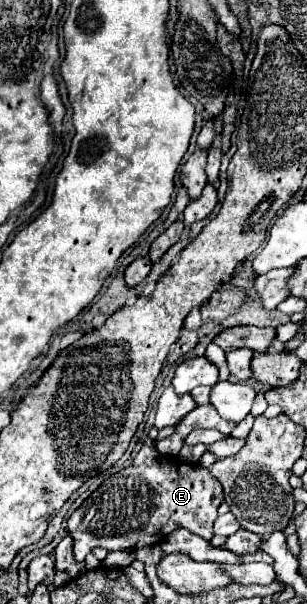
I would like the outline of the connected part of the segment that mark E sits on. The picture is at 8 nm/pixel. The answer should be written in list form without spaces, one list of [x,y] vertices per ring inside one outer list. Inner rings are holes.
[[[142,445],[138,455],[134,457],[132,465],[116,473],[116,481],[104,481],[84,503],[80,509],[76,509],[68,519],[68,531],[74,539],[74,557],[76,561],[84,561],[84,557],[94,547],[104,547],[108,551],[134,551],[142,547],[150,547],[160,543],[164,537],[168,537],[172,531],[184,527],[194,535],[200,535],[202,539],[210,541],[214,537],[212,525],[218,517],[218,507],[224,501],[222,485],[218,479],[210,475],[208,469],[204,469],[198,463],[186,463],[180,461],[172,463],[174,459],[160,455],[154,445]]]

